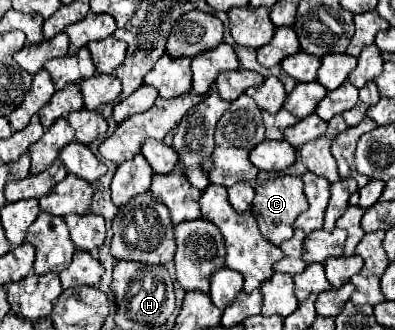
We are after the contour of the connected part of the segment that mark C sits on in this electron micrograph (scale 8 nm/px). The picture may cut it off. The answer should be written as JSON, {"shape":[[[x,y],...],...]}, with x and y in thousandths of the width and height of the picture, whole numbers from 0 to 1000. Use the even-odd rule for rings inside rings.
{"shape":[[[706,533],[691,545],[671,545],[646,570],[646,606],[641,606],[641,655],[651,667],[651,685],[681,733],[696,745],[711,745],[722,727],[742,715],[742,673],[747,661],[777,636],[777,606],[767,588],[767,545],[762,533]]]}

